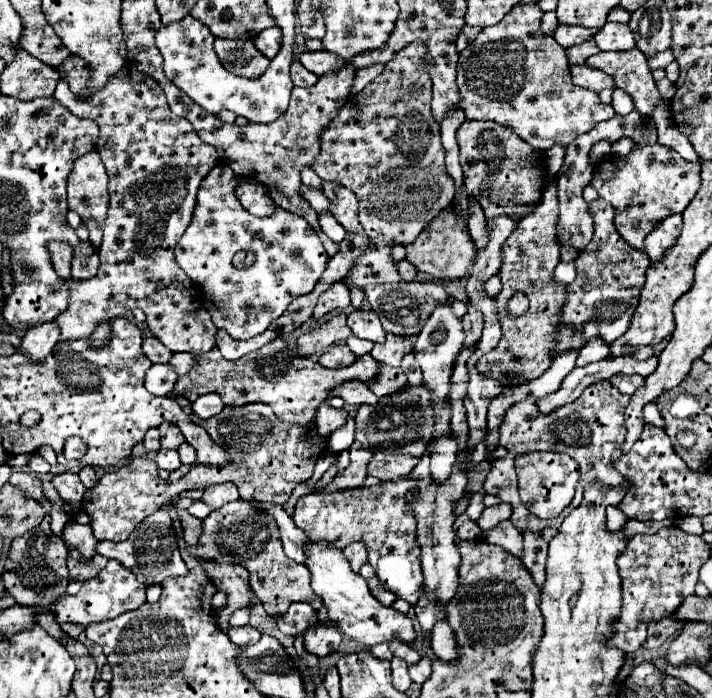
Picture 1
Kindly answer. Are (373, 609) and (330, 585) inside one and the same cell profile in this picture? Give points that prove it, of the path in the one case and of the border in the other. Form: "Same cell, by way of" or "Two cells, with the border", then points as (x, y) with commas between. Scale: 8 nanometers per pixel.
Same cell, by way of (334, 585)

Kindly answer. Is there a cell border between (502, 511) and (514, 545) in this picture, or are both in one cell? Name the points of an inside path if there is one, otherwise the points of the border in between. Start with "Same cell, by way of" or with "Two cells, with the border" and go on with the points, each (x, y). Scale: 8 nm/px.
Two cells, with the border (483, 534), (486, 534), (488, 531), (490, 531), (490, 529), (494, 529), (494, 527), (496, 527), (498, 523), (509, 520)

